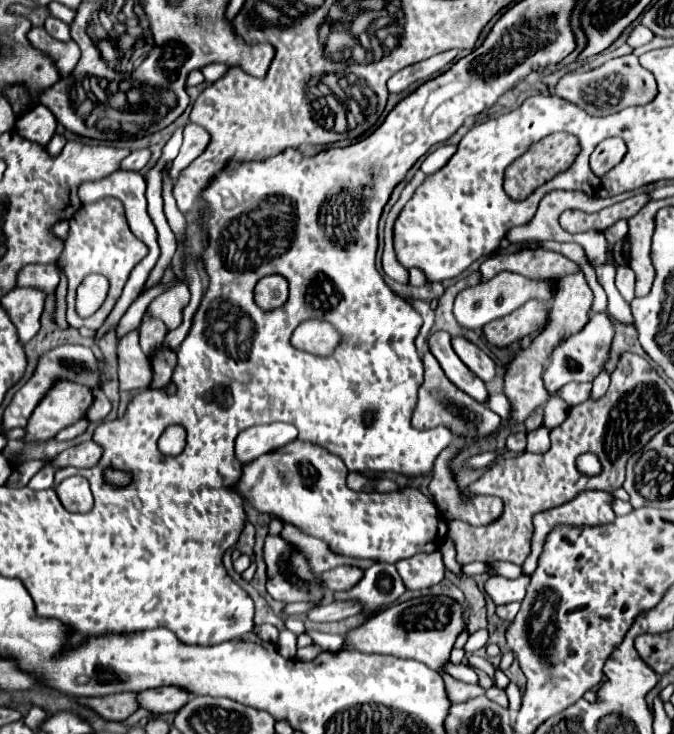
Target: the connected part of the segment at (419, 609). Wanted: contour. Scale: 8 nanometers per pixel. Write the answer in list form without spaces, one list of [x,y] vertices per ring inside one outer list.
[[[421,596],[393,604],[391,608],[381,610],[377,616],[369,618],[359,628],[353,628],[345,636],[345,646],[347,650],[365,654],[391,654],[397,658],[411,658],[427,664],[433,670],[439,670],[441,664],[449,660],[449,652],[463,630],[467,630],[465,604],[459,604],[449,596]]]

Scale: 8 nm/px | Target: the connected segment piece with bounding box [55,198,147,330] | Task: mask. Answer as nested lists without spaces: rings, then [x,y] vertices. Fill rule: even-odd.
[[[103,198],[99,202],[85,204],[69,220],[69,224],[71,224],[69,238],[65,242],[65,248],[59,256],[59,260],[55,262],[55,266],[67,276],[67,282],[69,282],[69,288],[67,288],[67,322],[73,328],[87,326],[91,330],[97,330],[103,324],[105,316],[115,306],[117,298],[121,296],[121,290],[123,290],[131,270],[147,254],[147,246],[139,238],[133,236],[133,232],[129,230],[127,218],[125,218],[125,208],[115,198]],[[87,274],[103,274],[109,280],[109,294],[107,294],[107,300],[103,302],[101,310],[97,310],[89,318],[79,318],[75,310],[76,290],[79,282],[82,282]]]

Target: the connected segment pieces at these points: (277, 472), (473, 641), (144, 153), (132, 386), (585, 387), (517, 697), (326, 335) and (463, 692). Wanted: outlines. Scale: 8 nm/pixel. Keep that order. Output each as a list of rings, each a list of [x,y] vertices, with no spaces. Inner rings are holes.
[[[295,440],[245,464],[233,490],[255,510],[323,540],[331,552],[341,556],[395,564],[419,552],[441,548],[447,522],[429,496],[413,488],[387,494],[353,492],[345,486],[345,476],[347,468],[335,454]]]
[[[477,630],[473,634],[469,634],[469,640],[465,644],[465,652],[477,652],[479,648],[483,648],[487,642],[487,630]]]
[[[135,150],[127,158],[121,160],[119,170],[135,170],[135,172],[139,172],[139,170],[145,168],[147,160],[149,160],[149,150]]]
[[[131,330],[119,340],[119,388],[121,390],[139,390],[147,388],[151,382],[151,360],[143,356],[139,348],[139,332]]]
[[[571,382],[563,386],[559,394],[561,394],[561,398],[563,398],[569,406],[577,406],[577,404],[581,404],[581,402],[585,402],[585,400],[591,398],[591,389],[591,382]]]
[[[511,682],[507,688],[505,688],[507,696],[509,696],[509,712],[511,712],[511,718],[517,716],[517,710],[519,710],[519,704],[521,704],[521,690]]]
[[[309,320],[303,322],[295,332],[293,332],[293,344],[301,350],[313,352],[317,356],[327,356],[333,352],[333,348],[339,344],[339,334],[335,328],[327,322],[321,320]]]
[[[445,682],[445,690],[447,690],[447,696],[453,704],[467,702],[475,696],[485,694],[485,690],[481,686],[471,686],[471,684],[465,684],[465,682]]]

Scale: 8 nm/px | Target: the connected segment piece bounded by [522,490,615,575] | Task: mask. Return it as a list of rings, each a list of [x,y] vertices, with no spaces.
[[[585,490],[585,492],[579,492],[571,502],[565,502],[565,504],[561,504],[561,506],[557,506],[557,508],[547,510],[547,512],[539,512],[539,514],[533,518],[535,532],[533,532],[531,554],[529,554],[522,565],[523,575],[531,575],[537,568],[547,532],[551,532],[551,528],[555,528],[555,526],[559,526],[559,524],[601,526],[601,524],[609,524],[611,520],[615,520],[615,514],[613,514],[613,510],[611,510],[611,500],[613,500],[613,496],[611,496],[609,492],[593,492],[593,490]]]

